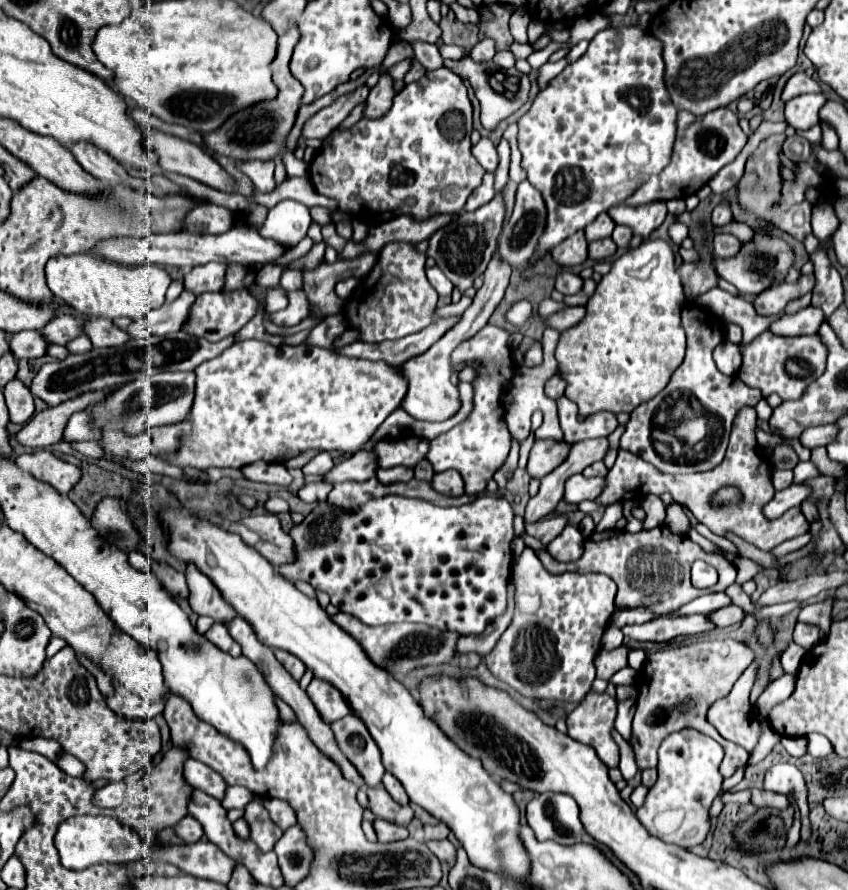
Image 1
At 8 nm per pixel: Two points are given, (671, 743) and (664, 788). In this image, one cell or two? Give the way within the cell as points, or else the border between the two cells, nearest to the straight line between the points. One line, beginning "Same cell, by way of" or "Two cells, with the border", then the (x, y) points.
Same cell, by way of (662, 750)

